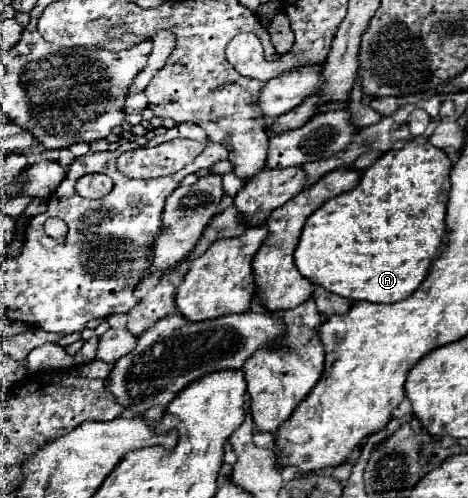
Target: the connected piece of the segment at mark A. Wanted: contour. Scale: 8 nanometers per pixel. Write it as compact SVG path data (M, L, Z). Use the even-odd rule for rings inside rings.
M422 137L408 141L402 149L384 153L364 171L358 187L326 201L312 217L308 217L294 257L298 271L314 285L330 289L350 301L396 303L410 297L428 275L438 249L444 245L450 169L452 161L448 155Z

